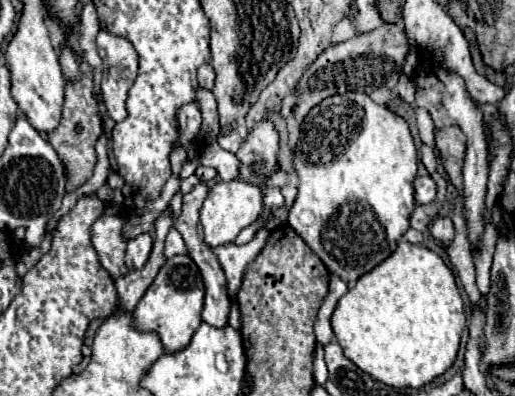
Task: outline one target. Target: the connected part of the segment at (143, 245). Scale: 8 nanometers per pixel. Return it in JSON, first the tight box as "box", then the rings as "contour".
{"box":[125,232,153,270],"contour":[[[143,232],[141,236],[135,236],[133,240],[129,240],[127,256],[125,256],[129,270],[141,270],[145,266],[145,262],[149,260],[149,254],[151,254],[151,246],[153,246],[151,232]]]}

